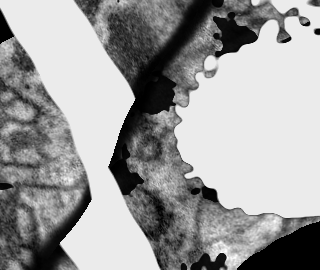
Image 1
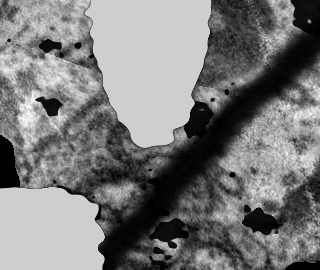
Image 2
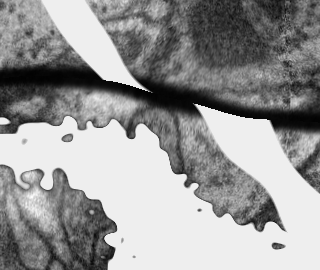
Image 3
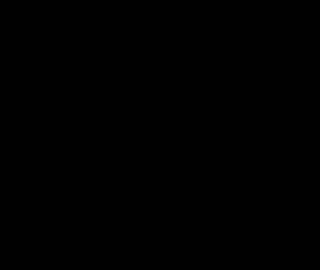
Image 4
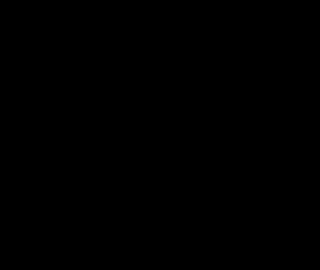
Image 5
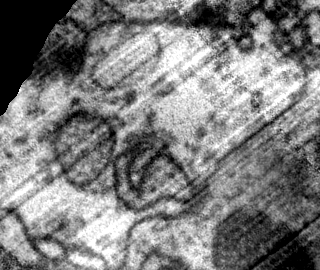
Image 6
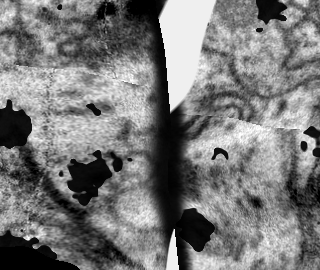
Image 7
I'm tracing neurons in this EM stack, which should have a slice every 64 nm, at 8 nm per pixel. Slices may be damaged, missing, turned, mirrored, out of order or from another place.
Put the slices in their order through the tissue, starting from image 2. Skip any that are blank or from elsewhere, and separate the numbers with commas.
2, 3, 6, 1, 7

